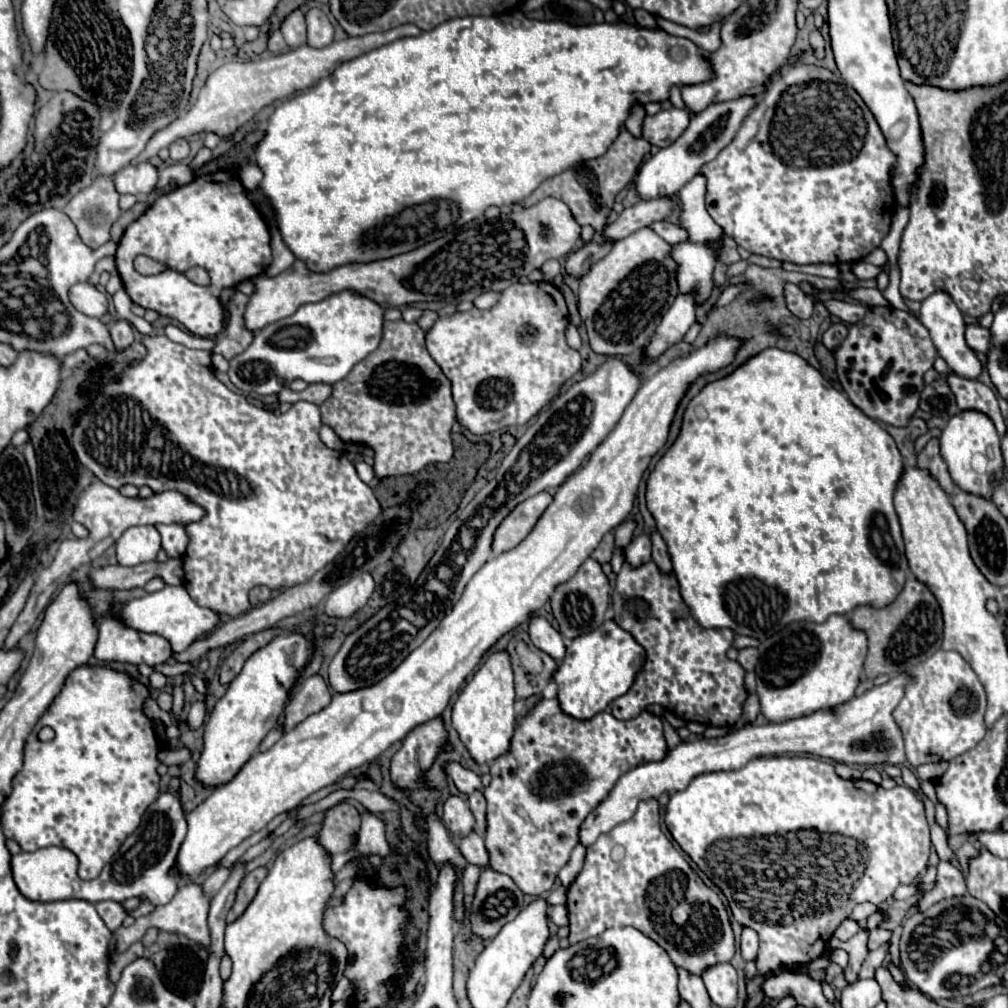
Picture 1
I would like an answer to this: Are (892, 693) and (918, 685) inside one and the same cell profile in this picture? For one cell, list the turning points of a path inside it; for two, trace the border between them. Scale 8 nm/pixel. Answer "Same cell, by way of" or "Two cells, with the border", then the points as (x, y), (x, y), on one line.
Two cells, with the border (906, 672), (908, 674), (908, 683), (905, 685), (904, 697), (892, 714), (903, 736), (906, 765)

